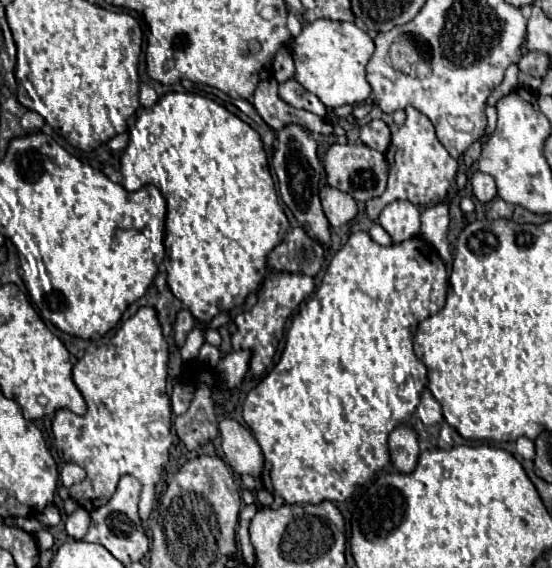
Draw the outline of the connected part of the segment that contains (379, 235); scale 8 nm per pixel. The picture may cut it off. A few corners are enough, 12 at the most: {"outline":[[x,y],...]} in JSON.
{"outline":[[379,223],[369,229],[369,235],[379,245],[391,245],[387,235]]}

